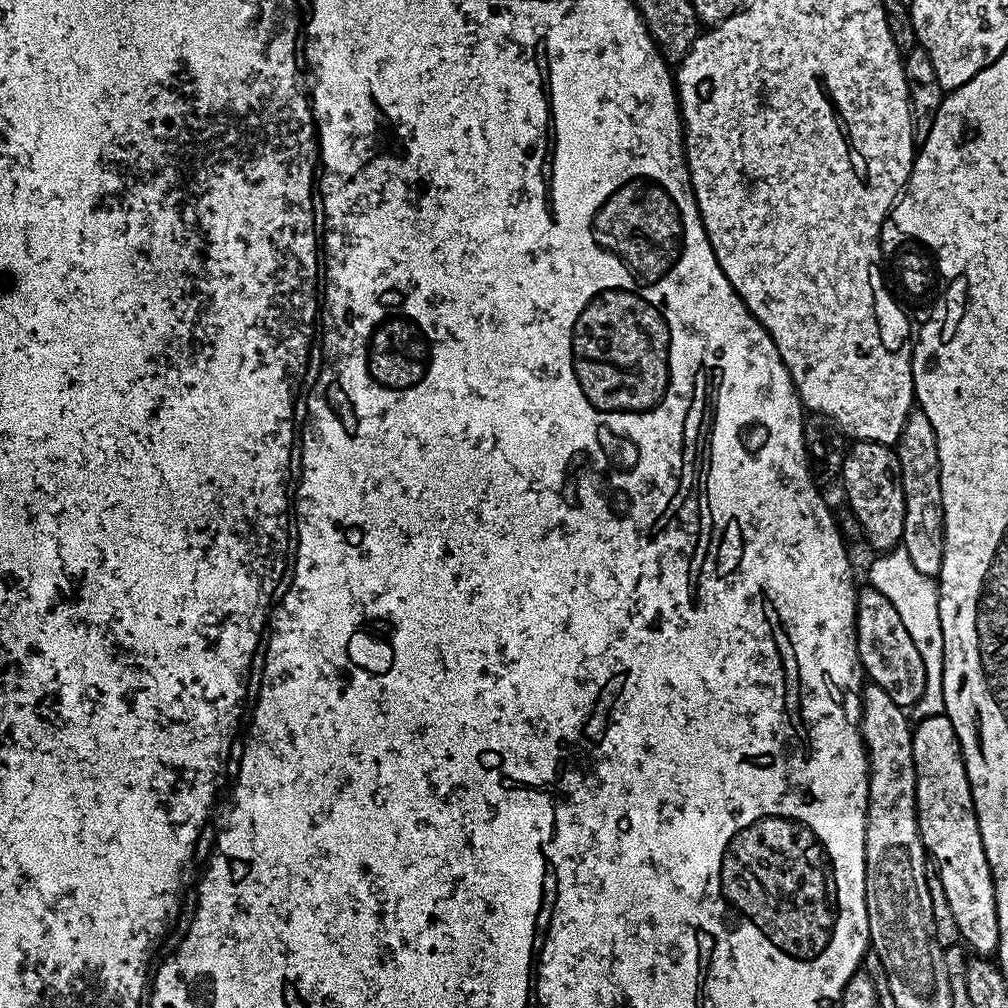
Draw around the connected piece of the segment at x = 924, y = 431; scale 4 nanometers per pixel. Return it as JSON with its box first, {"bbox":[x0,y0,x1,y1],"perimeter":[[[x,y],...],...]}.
{"bbox":[894,410,944,577],"perimeter":[[[913,410],[902,426],[894,451],[900,467],[902,498],[904,499],[904,539],[902,547],[910,554],[910,562],[924,576],[939,577],[944,553],[944,511],[942,510],[942,482],[938,462],[938,438],[930,418]]]}

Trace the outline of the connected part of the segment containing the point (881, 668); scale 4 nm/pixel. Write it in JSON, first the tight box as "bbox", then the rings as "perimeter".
{"bbox":[856,586,930,710],"perimeter":[[[864,586],[856,593],[856,641],[860,655],[860,667],[871,683],[882,686],[887,696],[899,708],[912,710],[924,696],[924,687],[930,674],[918,654],[918,646],[910,639],[906,625],[894,604],[884,594],[871,586]]]}

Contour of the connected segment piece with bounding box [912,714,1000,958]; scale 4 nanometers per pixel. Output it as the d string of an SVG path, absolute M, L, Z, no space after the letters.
M937 714L937 716L926 717L920 725L917 723L912 729L912 754L914 756L914 770L916 771L916 817L918 818L920 840L924 844L924 851L930 857L931 863L938 866L938 874L942 878L942 890L946 890L946 902L950 902L950 910L954 913L954 922L958 922L961 941L969 949L972 947L976 951L973 953L979 954L984 958L991 957L996 951L998 938L1000 937L998 914L996 913L996 895L994 894L994 882L992 881L992 867L986 862L986 850L982 846L982 834L978 830L978 818L972 805L972 791L970 790L970 782L966 774L964 756L960 752L960 739L958 734L954 734L954 726L950 722L950 718L943 714Z

